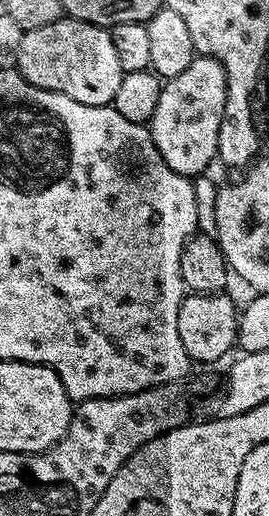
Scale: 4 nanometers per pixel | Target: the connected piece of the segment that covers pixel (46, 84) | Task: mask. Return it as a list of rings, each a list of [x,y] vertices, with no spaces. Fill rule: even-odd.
[[[69,16],[25,31],[19,44],[16,69],[36,88],[60,92],[72,96],[72,100],[80,100],[80,104],[93,106],[111,105],[123,76],[109,29]]]

